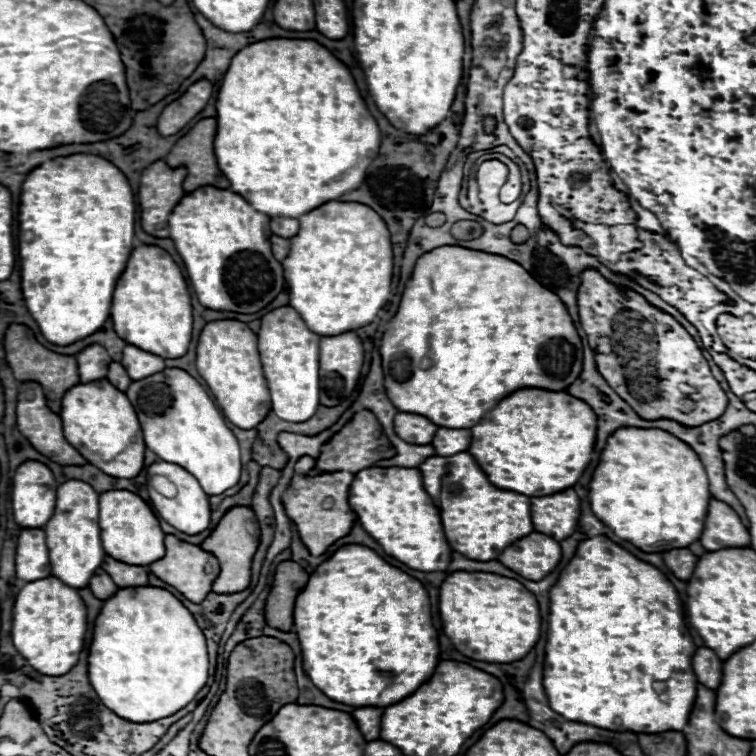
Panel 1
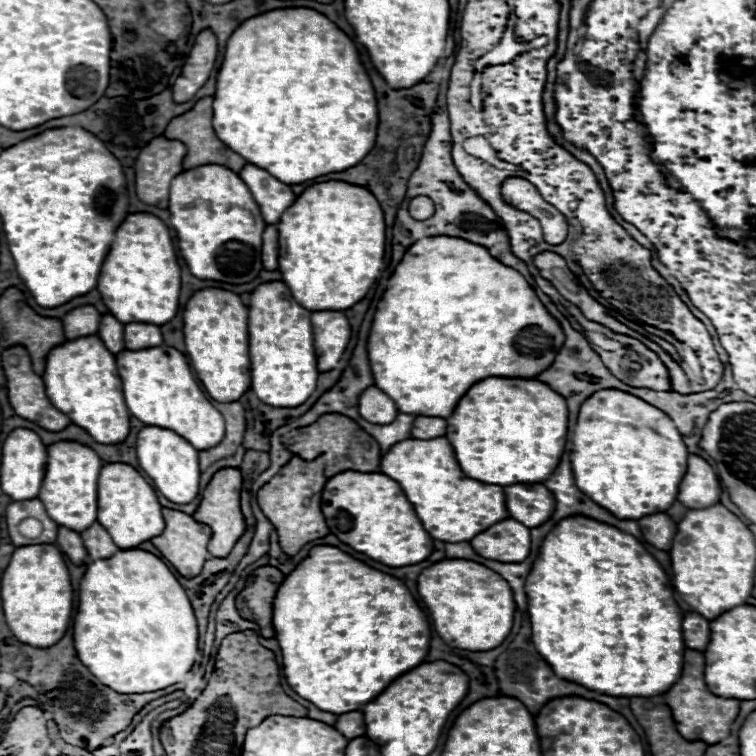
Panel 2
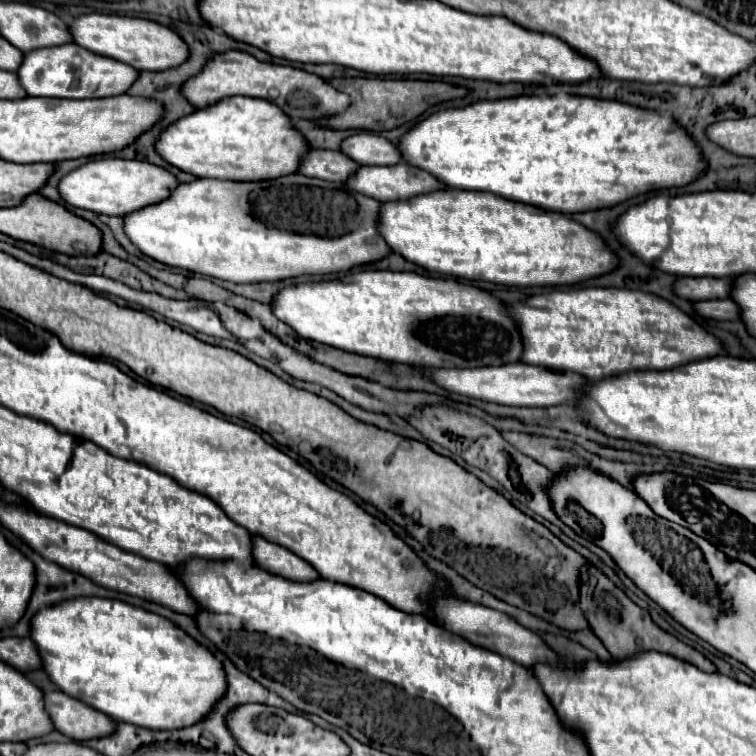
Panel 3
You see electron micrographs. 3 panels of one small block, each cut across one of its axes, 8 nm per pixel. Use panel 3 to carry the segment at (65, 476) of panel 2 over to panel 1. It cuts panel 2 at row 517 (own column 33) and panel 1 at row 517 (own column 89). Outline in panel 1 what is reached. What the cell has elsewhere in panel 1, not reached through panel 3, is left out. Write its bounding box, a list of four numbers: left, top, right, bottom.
[44,480,106,588]

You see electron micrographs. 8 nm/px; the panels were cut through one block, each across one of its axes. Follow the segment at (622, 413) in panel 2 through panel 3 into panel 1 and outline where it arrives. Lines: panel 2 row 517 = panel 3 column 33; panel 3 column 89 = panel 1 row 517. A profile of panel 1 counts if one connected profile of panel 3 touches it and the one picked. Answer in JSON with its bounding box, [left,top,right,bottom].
[588,428,710,552]

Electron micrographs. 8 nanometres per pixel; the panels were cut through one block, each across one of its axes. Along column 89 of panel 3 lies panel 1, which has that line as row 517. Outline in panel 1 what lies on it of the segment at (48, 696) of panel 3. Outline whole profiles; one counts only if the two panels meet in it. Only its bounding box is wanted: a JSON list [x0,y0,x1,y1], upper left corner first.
[700,496,750,552]

